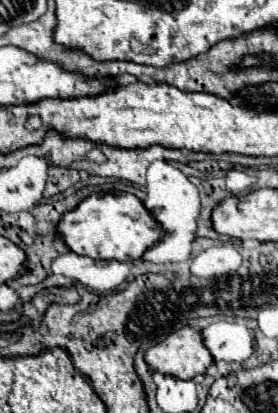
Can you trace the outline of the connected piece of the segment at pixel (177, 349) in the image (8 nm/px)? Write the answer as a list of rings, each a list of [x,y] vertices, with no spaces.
[[[183,326],[169,334],[163,342],[151,346],[145,352],[145,362],[159,374],[193,380],[197,374],[205,374],[205,370],[213,364],[213,358],[205,348],[201,334]]]

